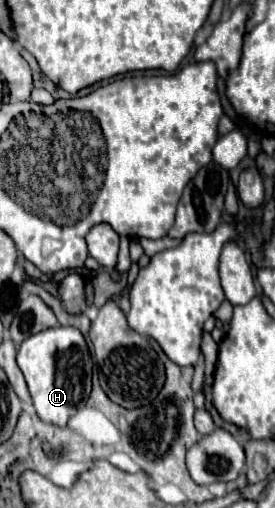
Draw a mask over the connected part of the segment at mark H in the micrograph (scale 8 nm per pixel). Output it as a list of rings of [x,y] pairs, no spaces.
[[[62,325],[44,329],[22,341],[16,361],[28,383],[38,417],[46,423],[66,427],[66,421],[78,411],[78,405],[84,399],[84,391],[92,389],[92,357],[82,333],[76,327]]]

